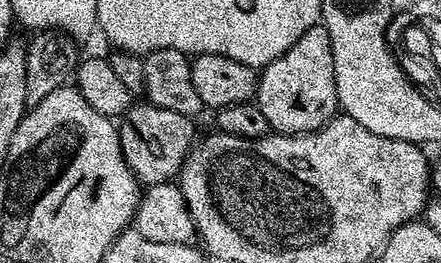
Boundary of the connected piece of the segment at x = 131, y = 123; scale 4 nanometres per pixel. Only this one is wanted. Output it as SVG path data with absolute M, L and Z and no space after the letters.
M146 102L132 103L118 121L121 154L133 170L140 185L165 184L174 181L179 174L179 167L191 152L191 145L197 139L196 121L185 114L173 110L161 110L161 106Z

